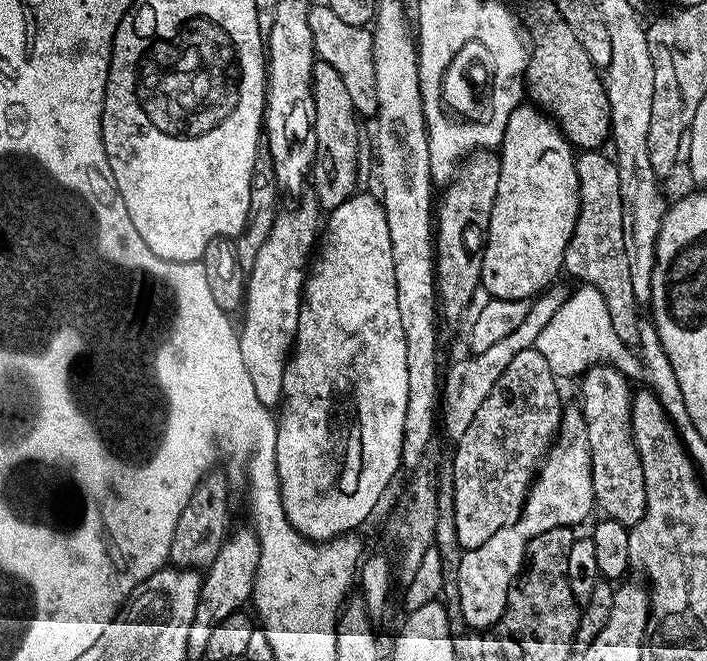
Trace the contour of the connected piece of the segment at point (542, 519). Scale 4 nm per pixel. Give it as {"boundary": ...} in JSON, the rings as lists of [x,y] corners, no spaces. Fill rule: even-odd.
{"boundary":[[[565,407],[560,417],[560,431],[557,432],[552,447],[548,449],[548,455],[544,457],[533,480],[531,488],[528,490],[528,497],[524,499],[524,508],[520,511],[520,517],[510,526],[498,530],[487,542],[482,542],[482,546],[467,549],[461,558],[461,566],[458,571],[458,591],[459,601],[462,606],[462,615],[467,627],[484,628],[490,630],[502,618],[506,610],[508,595],[512,585],[516,583],[516,577],[520,575],[528,555],[528,544],[538,538],[538,534],[546,534],[546,530],[555,528],[572,528],[580,524],[591,512],[594,512],[594,482],[592,481],[592,459],[590,458],[590,446],[588,445],[588,431],[584,425],[584,413],[579,407]],[[578,456],[584,456],[584,470],[566,470],[568,466],[574,466]]]}

